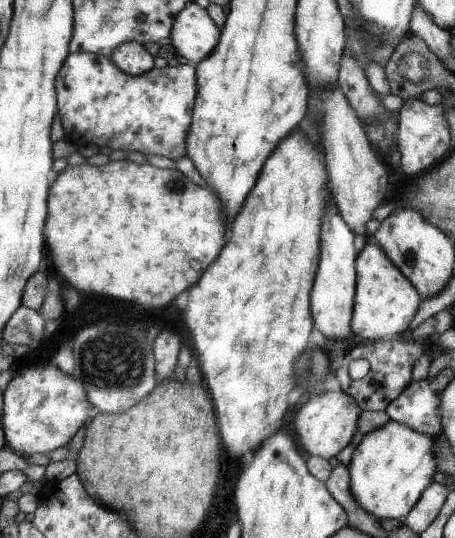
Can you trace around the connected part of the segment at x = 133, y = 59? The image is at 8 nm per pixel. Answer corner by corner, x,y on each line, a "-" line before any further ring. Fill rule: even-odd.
135,41
123,42
109,58
123,73
131,76
145,74
153,68
153,57

